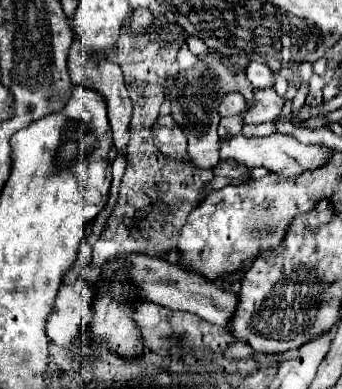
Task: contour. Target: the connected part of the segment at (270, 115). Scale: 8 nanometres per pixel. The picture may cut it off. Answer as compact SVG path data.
M273 89L255 91L255 105L253 107L247 107L245 123L275 121L275 119L279 119L283 105L285 105L285 99L279 97Z

